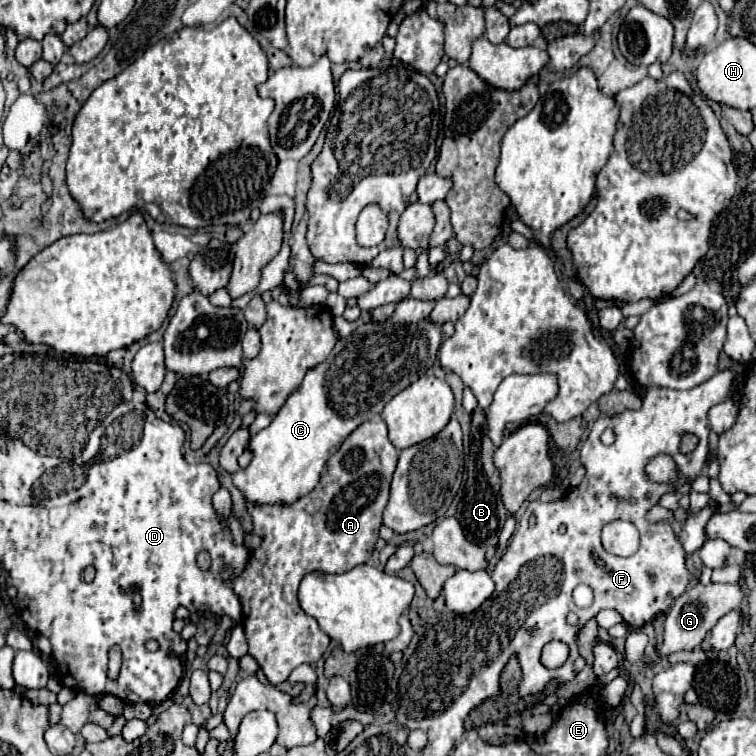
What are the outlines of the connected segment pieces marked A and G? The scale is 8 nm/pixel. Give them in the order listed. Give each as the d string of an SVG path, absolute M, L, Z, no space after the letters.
M375 416L369 422L363 422L345 438L339 450L327 460L319 484L307 498L297 500L295 504L291 504L291 508L279 508L279 506L249 508L253 520L253 534L261 538L261 544L253 548L253 554L249 552L249 560L243 572L233 580L233 590L237 592L243 606L243 628L249 644L249 654L257 660L257 664L261 666L271 684L285 682L293 668L305 662L315 664L325 654L329 646L329 636L319 630L315 618L307 616L301 610L297 600L299 584L311 572L341 574L349 572L359 564L365 564L371 558L375 542L379 540L379 528L383 524L381 516L389 500L389 486L395 466L397 466L397 450L387 438L385 422L381 420L381 416Z
M695 584L687 588L679 600L671 606L665 618L665 640L659 648L659 654L667 656L677 650L693 650L703 642L703 638L711 632L711 628L717 624L719 618L723 618L727 612L737 610L741 602L745 600L745 590L741 584Z

